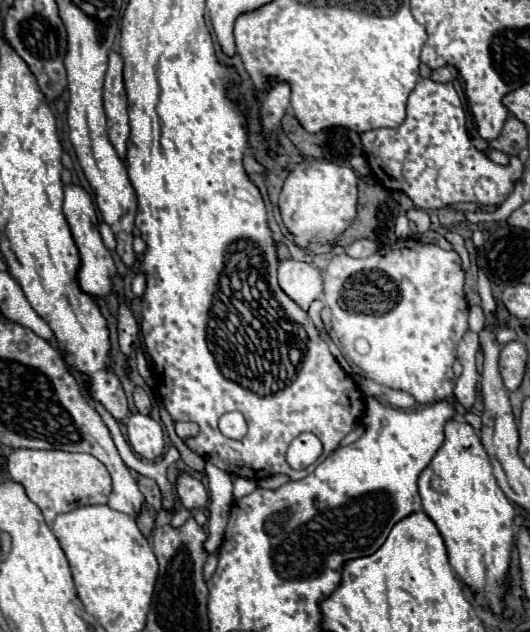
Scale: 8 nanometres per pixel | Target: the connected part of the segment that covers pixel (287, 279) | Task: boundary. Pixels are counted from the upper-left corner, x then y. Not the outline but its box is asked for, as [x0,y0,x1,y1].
[279,260,323,310]

